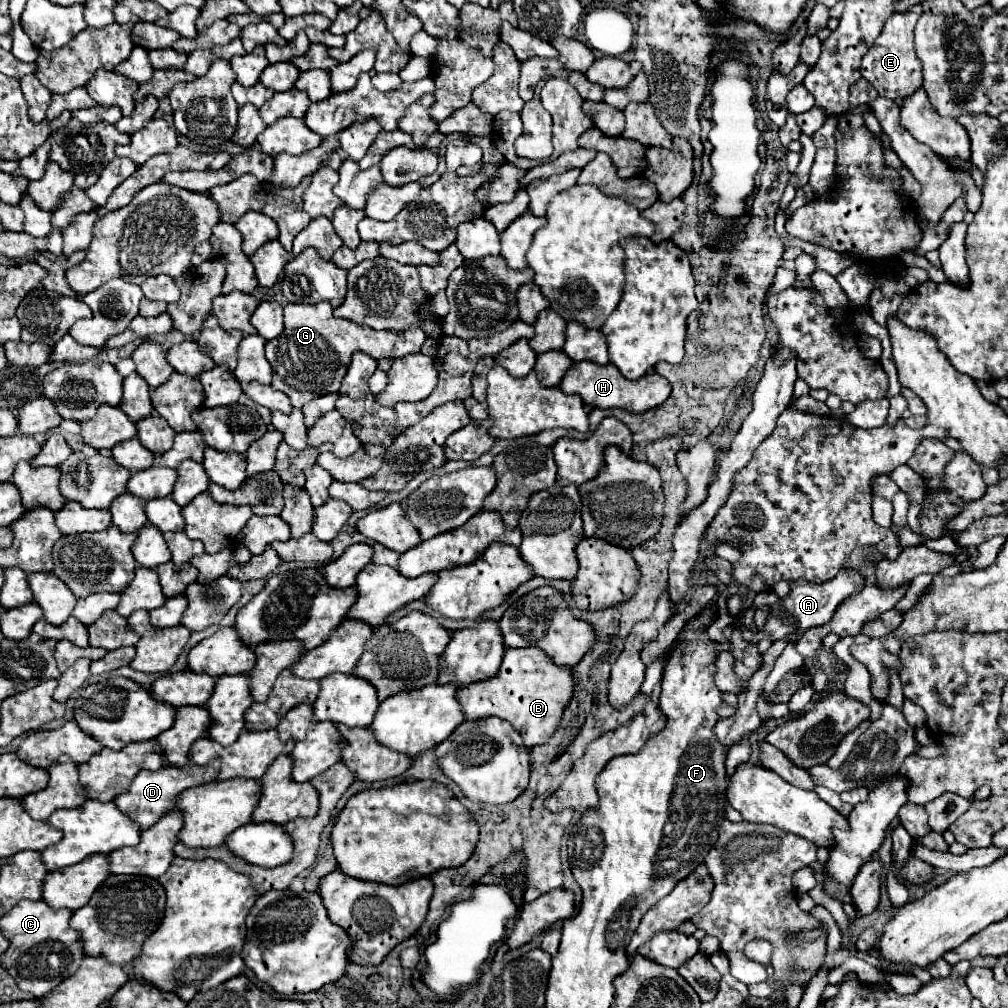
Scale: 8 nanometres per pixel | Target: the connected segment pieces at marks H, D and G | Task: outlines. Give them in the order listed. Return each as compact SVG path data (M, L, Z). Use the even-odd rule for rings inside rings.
M574 362L572 368L564 374L560 390L566 394L578 394L592 408L626 408L628 412L640 414L666 402L672 388L670 382L660 374L646 374L640 380L628 380L612 364L600 366L596 362Z
M188 764L184 768L176 768L176 766L164 766L156 772L152 770L140 770L138 776L132 780L130 788L126 794L120 794L114 802L116 806L128 814L128 817L134 822L140 824L140 828L148 828L152 826L156 820L160 820L166 812L170 812L176 806L178 796L182 794L182 790L188 790L192 786L200 786L206 782L212 782L216 778L216 772L220 772L218 768L214 768L212 764L206 766L196 766L196 764Z
M316 302L308 306L286 304L284 306L284 332L266 342L266 358L272 366L274 378L272 388L288 394L294 408L340 390L342 378L350 366L354 352L364 352L374 360L380 358L402 358L406 354L420 352L426 334L420 328L408 328L404 332L372 330L358 326L344 318L334 318L328 302Z

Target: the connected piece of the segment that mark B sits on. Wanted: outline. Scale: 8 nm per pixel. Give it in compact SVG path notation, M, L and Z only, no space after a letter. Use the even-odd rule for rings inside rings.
M506 648L502 666L496 676L472 682L458 690L458 702L462 704L466 720L484 716L498 716L508 720L522 734L526 748L544 744L556 732L562 722L562 714L572 700L574 678L566 666L556 666L552 658L544 656L536 648Z

